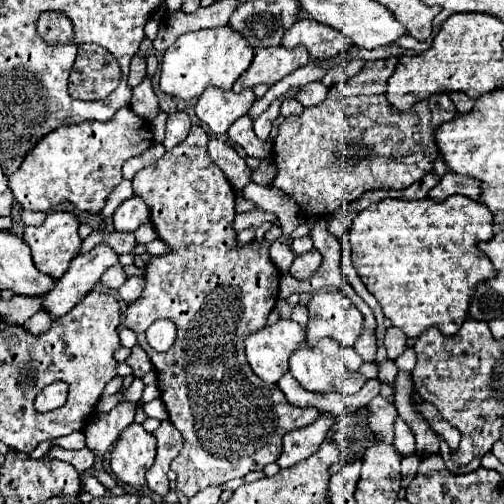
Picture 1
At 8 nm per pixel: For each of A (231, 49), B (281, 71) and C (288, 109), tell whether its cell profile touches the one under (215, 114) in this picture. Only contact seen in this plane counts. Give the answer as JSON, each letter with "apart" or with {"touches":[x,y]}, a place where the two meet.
{"A":{"touches":[213,86]},"B":{"touches":[241,91]},"C":"apart"}

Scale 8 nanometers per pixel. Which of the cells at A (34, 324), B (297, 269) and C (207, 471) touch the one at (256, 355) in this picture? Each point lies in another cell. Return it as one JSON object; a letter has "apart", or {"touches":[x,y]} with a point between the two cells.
{"A":"apart","B":"apart","C":{"touches":[249,363]}}

